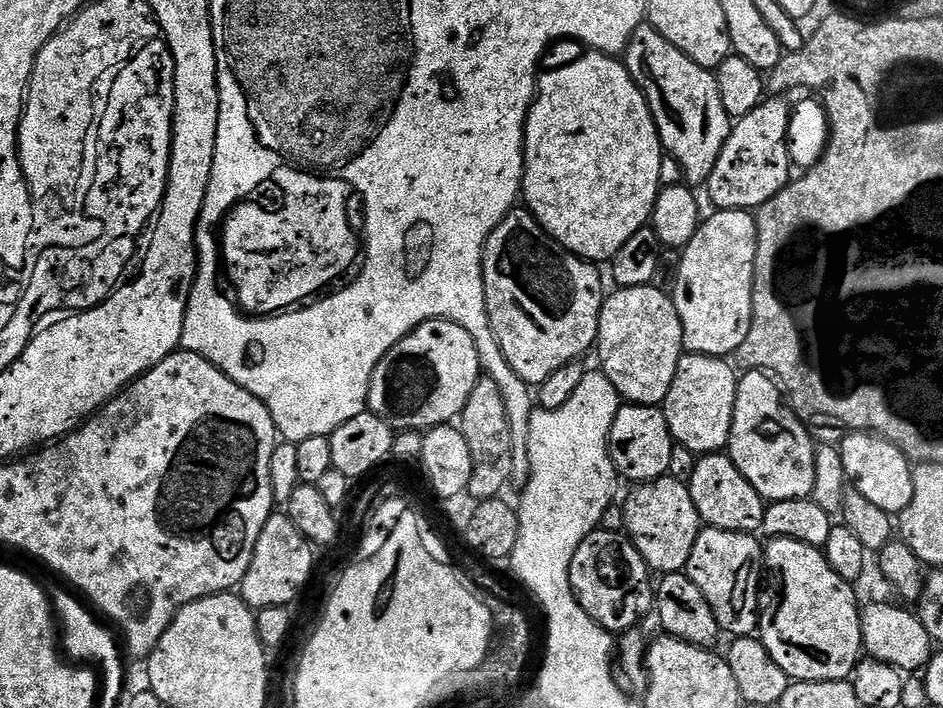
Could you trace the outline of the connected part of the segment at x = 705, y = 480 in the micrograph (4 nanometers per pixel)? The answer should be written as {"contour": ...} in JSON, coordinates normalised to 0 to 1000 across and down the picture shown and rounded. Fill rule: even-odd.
{"contour":[[[747,641],[739,648],[732,677],[734,702],[743,730],[754,744],[802,754],[810,746],[812,708],[771,641]]]}

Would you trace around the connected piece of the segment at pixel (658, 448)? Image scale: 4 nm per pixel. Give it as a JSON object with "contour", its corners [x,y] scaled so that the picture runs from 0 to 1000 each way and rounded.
{"contour":[[[663,569],[649,592],[649,607],[645,614],[645,624],[649,636],[649,647],[653,651],[656,671],[673,681],[696,678],[699,672],[707,672],[715,661],[715,623],[708,593],[704,589],[703,575],[690,571]]]}

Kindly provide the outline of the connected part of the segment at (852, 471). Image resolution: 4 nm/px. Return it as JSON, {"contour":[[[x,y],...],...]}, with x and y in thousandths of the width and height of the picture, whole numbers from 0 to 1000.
{"contour":[[[903,610],[890,624],[889,634],[898,677],[903,681],[908,678],[912,688],[909,689],[911,699],[944,726],[953,726],[961,720],[961,715],[965,715],[969,703],[969,661],[958,634],[946,626],[945,620],[924,610]]]}

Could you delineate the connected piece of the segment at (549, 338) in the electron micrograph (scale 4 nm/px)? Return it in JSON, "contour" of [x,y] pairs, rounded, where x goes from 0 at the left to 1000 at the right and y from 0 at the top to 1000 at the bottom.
{"contour":[[[548,291],[520,331],[513,350],[513,414],[517,418],[515,444],[522,456],[526,482],[539,516],[561,545],[577,542],[596,517],[610,514],[624,496],[629,496],[636,473],[636,445],[641,436],[641,395],[631,371],[616,367],[596,349],[560,298]]]}

